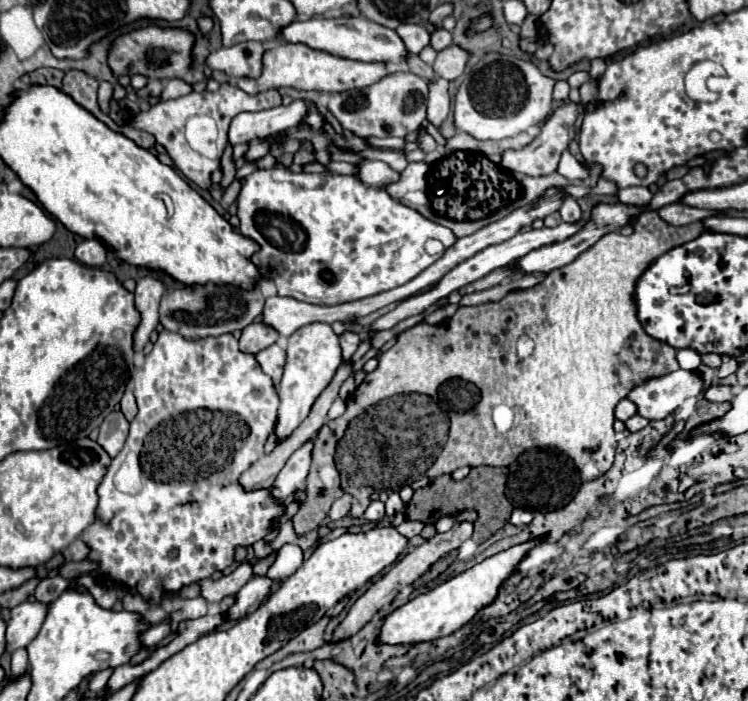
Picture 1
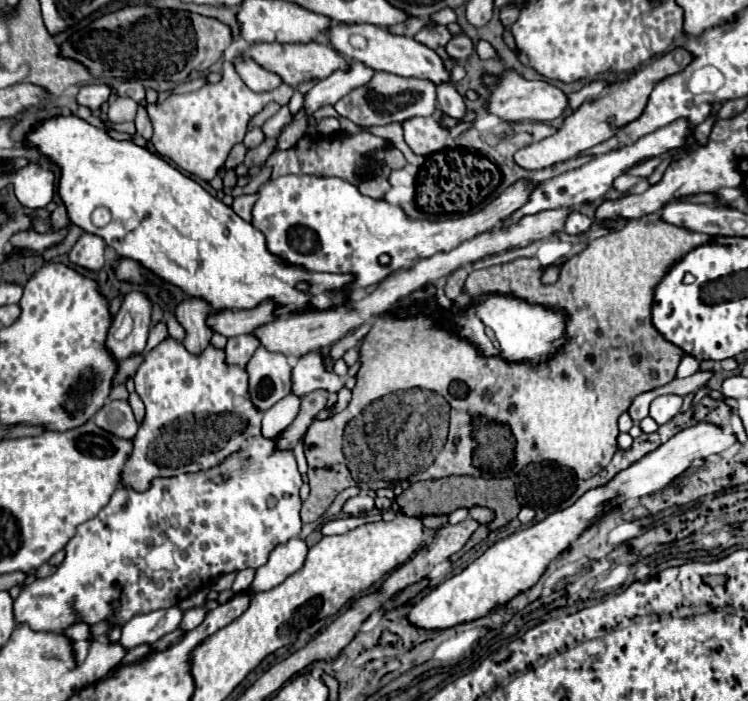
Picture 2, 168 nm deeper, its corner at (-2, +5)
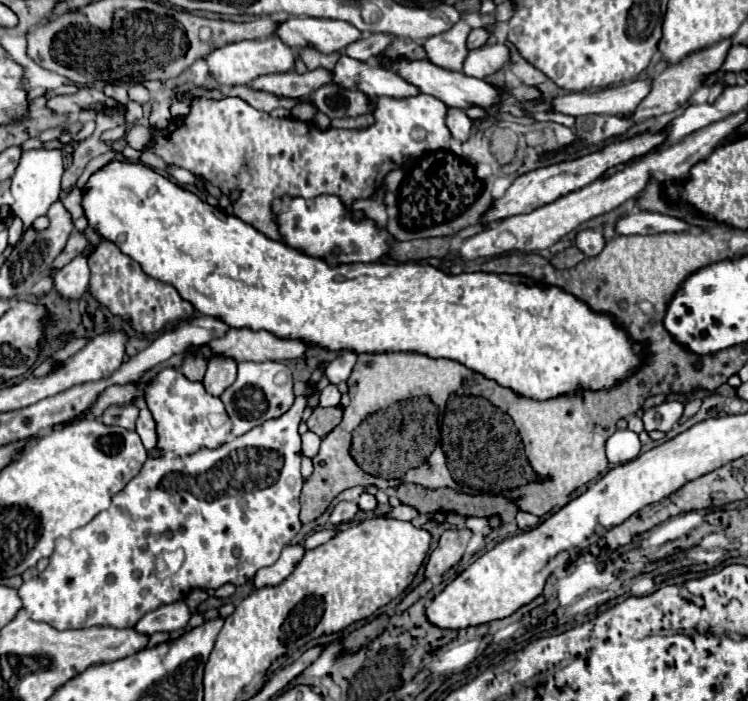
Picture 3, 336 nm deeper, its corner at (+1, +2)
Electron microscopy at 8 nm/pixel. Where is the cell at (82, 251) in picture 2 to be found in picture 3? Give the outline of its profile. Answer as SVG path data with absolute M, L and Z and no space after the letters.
M82 254L76 256L62 270L58 270L58 274L54 276L56 290L64 300L78 300L86 292L88 280L90 280L88 258Z

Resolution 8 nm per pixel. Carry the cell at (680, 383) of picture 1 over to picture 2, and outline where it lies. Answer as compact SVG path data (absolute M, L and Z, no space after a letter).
M679 395L657 397L657 399L651 403L651 417L653 417L659 425L671 421L679 411L681 411L681 397L679 397Z

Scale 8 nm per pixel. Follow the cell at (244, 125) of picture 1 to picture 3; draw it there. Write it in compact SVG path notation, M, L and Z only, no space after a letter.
M340 56L336 68L334 68L334 82L342 88L356 88L364 94L368 94L370 98L380 98L380 96L388 96L388 98L410 98L420 94L420 90L416 86L412 86L408 80L400 78L400 74L392 72L392 70L384 70L376 64L368 64L368 62L356 62L348 56Z

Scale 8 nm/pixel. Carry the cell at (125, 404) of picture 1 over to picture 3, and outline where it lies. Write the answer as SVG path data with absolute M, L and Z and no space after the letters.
M142 408L140 410L138 422L136 422L136 432L140 434L142 444L144 444L144 448L148 452L150 450L156 450L156 422L154 422L152 412L148 408Z

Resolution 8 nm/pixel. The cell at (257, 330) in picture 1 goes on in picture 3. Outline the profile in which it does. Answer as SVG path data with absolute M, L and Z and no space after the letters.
M216 356L208 362L208 370L202 382L208 394L220 396L234 380L236 380L236 362L230 358Z

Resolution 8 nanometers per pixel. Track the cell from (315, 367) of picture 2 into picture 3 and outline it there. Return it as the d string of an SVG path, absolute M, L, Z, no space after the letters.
M328 384L319 394L319 406L336 407L340 404L340 396L342 394L338 392L338 388L334 384Z

